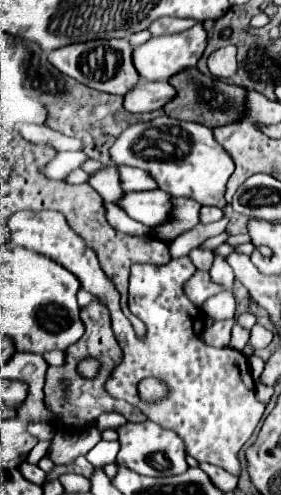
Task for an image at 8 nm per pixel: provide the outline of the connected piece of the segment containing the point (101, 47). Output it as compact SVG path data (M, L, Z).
M91 40L91 42L69 44L69 46L53 50L49 54L49 62L59 72L79 80L81 84L87 84L89 88L125 96L139 82L139 74L133 66L131 52L133 52L133 48L131 48L129 40Z

